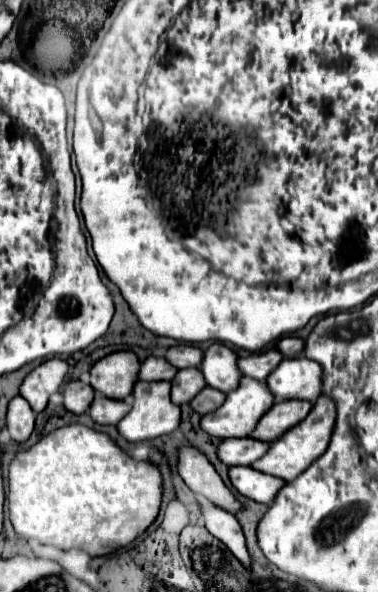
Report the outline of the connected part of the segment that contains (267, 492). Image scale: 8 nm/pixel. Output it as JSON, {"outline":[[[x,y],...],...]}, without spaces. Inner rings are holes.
{"outline":[[[250,466],[230,468],[228,478],[240,496],[260,504],[268,504],[270,500],[274,500],[278,488],[282,488],[284,484],[284,480],[278,480],[276,476],[266,476],[258,470],[252,470]]]}

